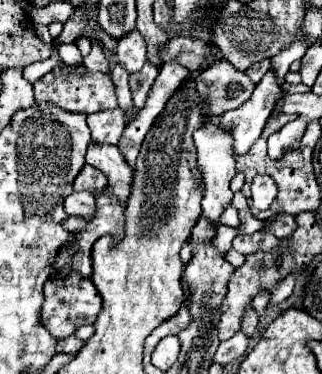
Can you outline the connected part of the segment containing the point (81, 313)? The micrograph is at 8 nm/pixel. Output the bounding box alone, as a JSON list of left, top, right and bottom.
[41,273,101,339]

